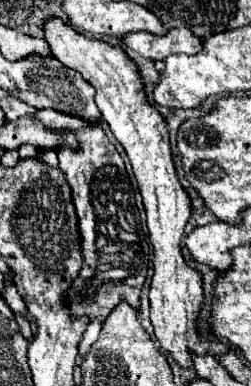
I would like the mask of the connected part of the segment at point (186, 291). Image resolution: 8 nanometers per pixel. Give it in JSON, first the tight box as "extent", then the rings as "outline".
{"extent":[44,16,230,368],"outline":[[[58,16],[44,20],[44,38],[52,54],[66,64],[66,68],[76,70],[82,78],[96,90],[96,106],[104,122],[110,126],[114,138],[124,146],[126,156],[132,164],[138,188],[144,200],[148,216],[148,234],[154,248],[154,276],[150,286],[150,320],[154,334],[164,352],[170,352],[174,360],[188,368],[192,366],[190,350],[194,354],[224,354],[230,350],[228,344],[218,340],[204,340],[198,332],[198,316],[204,306],[202,274],[190,268],[182,254],[184,228],[192,216],[192,200],[178,180],[174,156],[170,150],[170,134],[164,116],[148,102],[144,92],[144,82],[140,70],[130,56],[112,44],[96,38],[88,38],[76,32],[72,26],[64,24]]]}

